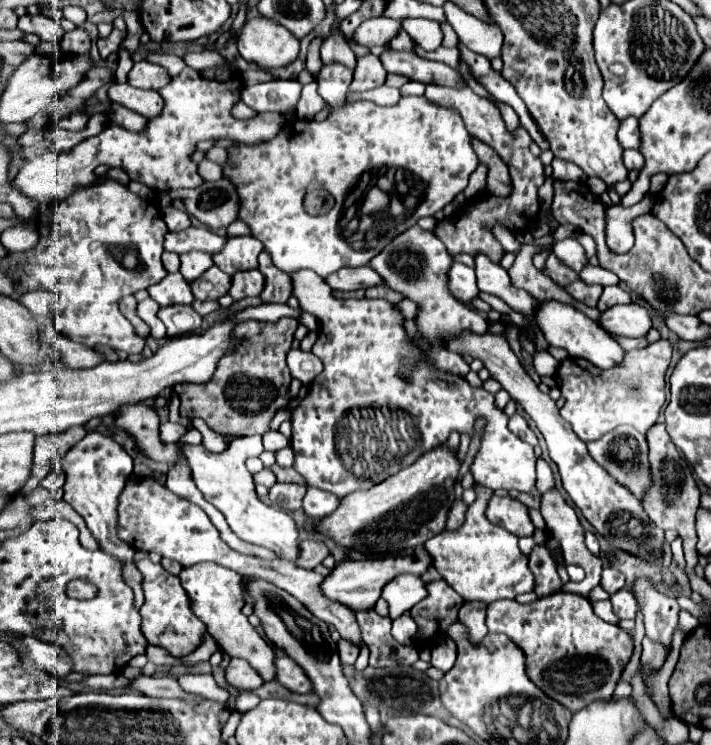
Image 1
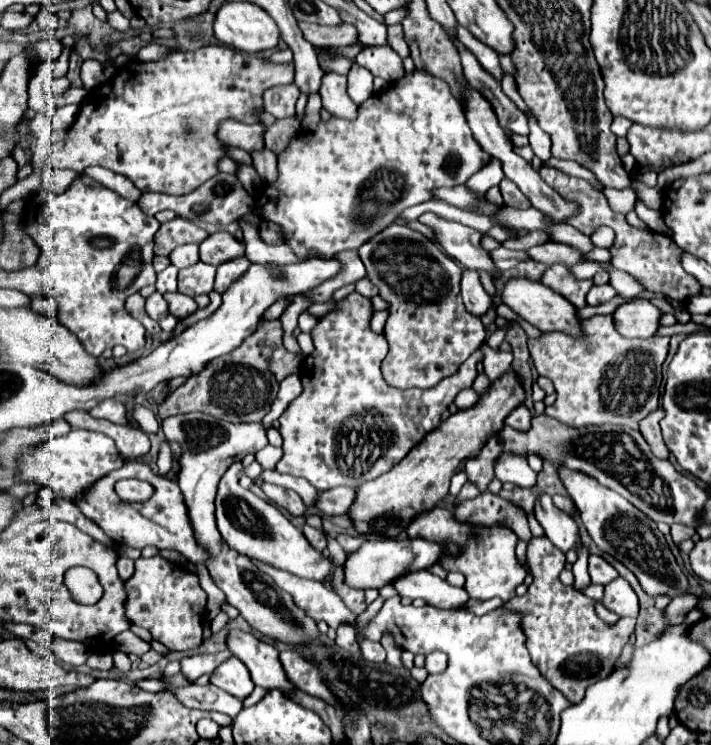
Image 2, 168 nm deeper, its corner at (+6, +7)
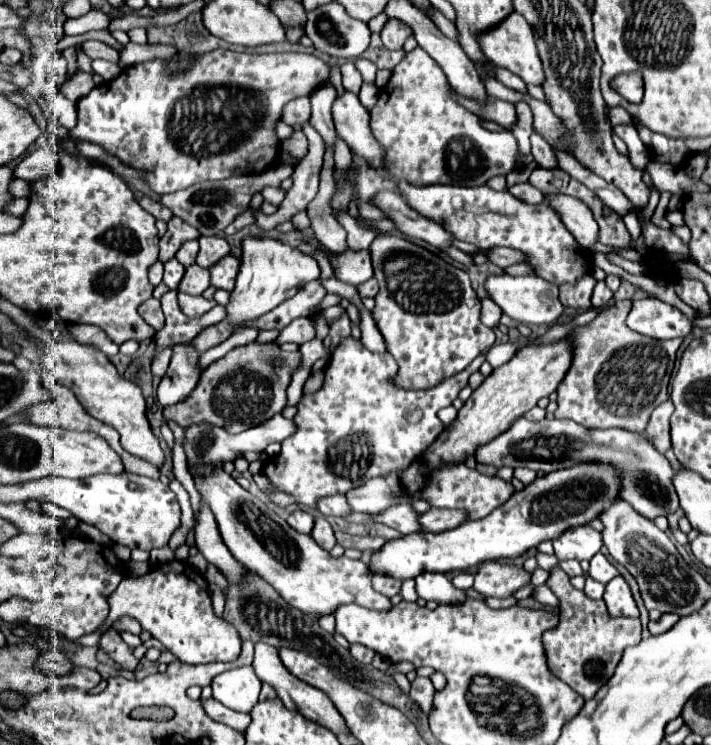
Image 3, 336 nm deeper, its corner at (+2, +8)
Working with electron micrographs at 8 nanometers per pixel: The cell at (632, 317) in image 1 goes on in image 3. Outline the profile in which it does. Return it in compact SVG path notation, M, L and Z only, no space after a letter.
M646 296L632 302L632 310L626 318L628 328L638 334L668 340L676 336L688 336L692 330L692 320L686 318L678 308L666 304L658 298Z

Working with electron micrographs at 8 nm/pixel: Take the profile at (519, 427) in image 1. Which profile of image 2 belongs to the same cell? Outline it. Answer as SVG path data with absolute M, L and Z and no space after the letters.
M520 405L518 409L514 409L510 413L510 417L506 419L506 425L514 427L514 429L528 429L530 427L530 421L532 421L532 413L526 405Z

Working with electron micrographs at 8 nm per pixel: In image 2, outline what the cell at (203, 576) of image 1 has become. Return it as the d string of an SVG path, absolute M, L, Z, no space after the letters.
M232 631L228 637L228 647L234 651L234 655L250 669L250 677L254 685L264 687L264 689L278 689L286 697L296 689L278 659L278 651L262 643L258 637L252 633L242 633L242 631Z

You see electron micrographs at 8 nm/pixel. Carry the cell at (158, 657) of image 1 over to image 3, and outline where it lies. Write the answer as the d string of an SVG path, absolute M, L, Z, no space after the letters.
M120 618L118 622L114 622L114 630L118 630L118 632L140 634L140 632L142 632L142 626L140 626L134 618Z

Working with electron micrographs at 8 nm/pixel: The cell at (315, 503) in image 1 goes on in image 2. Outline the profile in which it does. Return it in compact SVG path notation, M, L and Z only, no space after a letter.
M336 487L320 493L320 503L316 503L316 509L324 515L344 515L348 513L354 499L356 499L356 489Z

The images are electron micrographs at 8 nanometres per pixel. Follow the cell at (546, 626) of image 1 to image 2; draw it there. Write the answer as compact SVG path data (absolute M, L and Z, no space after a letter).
M546 537L532 539L528 543L528 567L534 577L526 595L510 599L504 607L516 609L524 615L524 633L528 637L526 645L532 657L532 663L540 669L540 673L568 697L570 703L578 703L584 699L584 691L608 677L618 661L624 645L636 627L635 618L620 618L614 625L602 621L596 611L592 599L574 587L564 587L558 579L558 573L564 569L566 557L558 549L552 549L552 543Z

